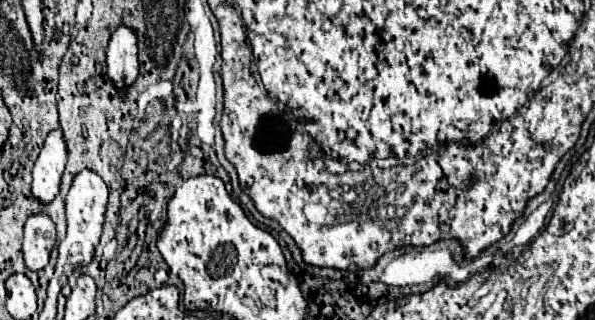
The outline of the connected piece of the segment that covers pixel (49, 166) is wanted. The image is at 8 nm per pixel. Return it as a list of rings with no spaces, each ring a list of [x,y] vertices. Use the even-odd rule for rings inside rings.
[[[56,128],[48,134],[44,148],[32,170],[32,194],[42,202],[52,202],[60,188],[60,176],[64,172],[68,148],[62,130]]]

